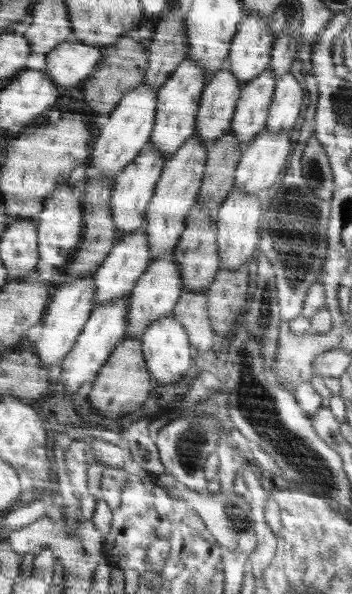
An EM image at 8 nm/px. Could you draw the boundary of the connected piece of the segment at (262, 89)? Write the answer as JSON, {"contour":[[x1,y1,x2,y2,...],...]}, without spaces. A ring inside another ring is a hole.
{"contour":[[266,69,257,78,246,82,238,99,230,131,243,143,242,148,254,141,266,127,270,107,277,87,277,75]]}

